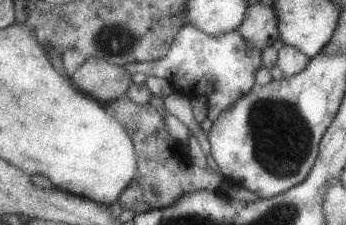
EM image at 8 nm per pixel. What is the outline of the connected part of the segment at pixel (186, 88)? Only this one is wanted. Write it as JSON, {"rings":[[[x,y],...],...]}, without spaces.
{"rings":[[[185,24],[176,33],[171,49],[164,58],[152,62],[128,63],[124,68],[131,76],[143,73],[147,77],[163,77],[175,91],[191,99],[203,93],[208,101],[208,118],[215,122],[224,109],[251,91],[256,84],[255,73],[261,66],[262,50],[250,46],[237,30],[212,36],[197,26]]]}

